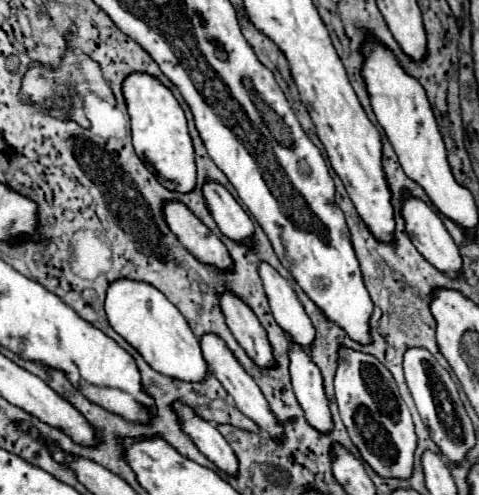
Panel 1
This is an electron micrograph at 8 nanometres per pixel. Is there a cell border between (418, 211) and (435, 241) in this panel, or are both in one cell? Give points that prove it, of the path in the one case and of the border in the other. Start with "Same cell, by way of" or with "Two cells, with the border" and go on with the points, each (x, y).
Same cell, by way of (433, 224)

